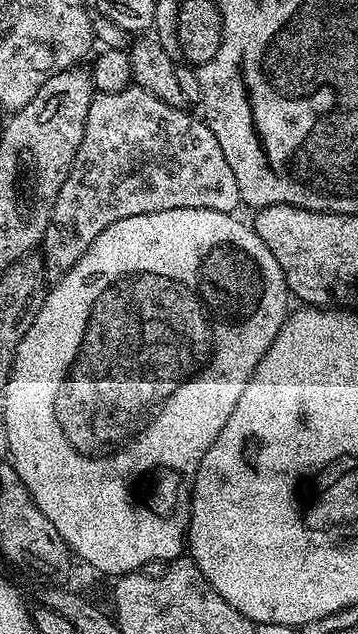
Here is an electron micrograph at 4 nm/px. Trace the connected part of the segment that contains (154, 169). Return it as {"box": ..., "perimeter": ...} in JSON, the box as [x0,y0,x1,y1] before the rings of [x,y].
{"box":[41,83,241,278],"perimeter":[[[134,83],[128,85],[125,91],[96,93],[89,103],[89,115],[85,119],[85,135],[81,139],[81,147],[77,147],[73,167],[69,171],[65,183],[61,183],[61,191],[57,191],[57,203],[53,203],[51,222],[41,242],[43,267],[47,271],[48,278],[64,277],[81,259],[81,255],[85,255],[85,251],[89,251],[93,239],[97,239],[97,235],[101,235],[101,231],[105,231],[105,227],[109,227],[126,217],[156,213],[157,211],[169,211],[170,209],[212,209],[213,211],[234,214],[236,212],[235,208],[240,208],[241,198],[237,187],[237,179],[229,168],[229,162],[225,159],[225,154],[221,151],[221,143],[217,143],[217,135],[213,135],[213,131],[209,131],[206,121],[200,119],[196,114],[195,118],[193,114],[187,112],[191,111],[186,108],[178,109],[169,103],[163,103],[161,99],[157,99],[157,95],[149,95],[149,91],[145,91],[140,85]]]}

